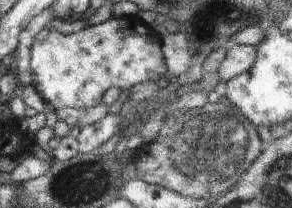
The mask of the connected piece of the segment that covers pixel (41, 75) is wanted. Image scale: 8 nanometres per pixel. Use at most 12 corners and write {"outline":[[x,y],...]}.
{"outline":[[137,16],[74,34],[39,28],[34,86],[53,108],[112,87],[165,83],[161,43]]}

